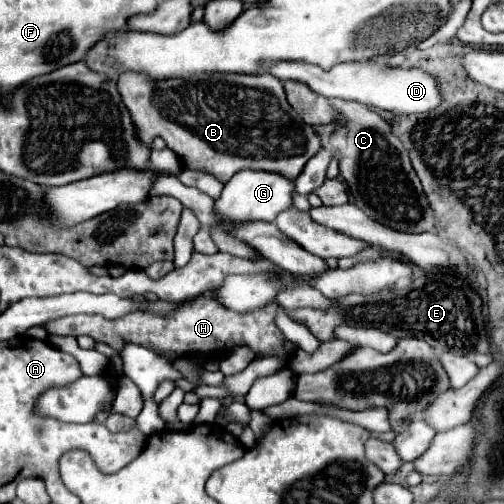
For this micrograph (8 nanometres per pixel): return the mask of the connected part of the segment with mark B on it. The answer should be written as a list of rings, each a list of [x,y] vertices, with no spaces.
[[[124,73],[118,79],[118,91],[122,89],[122,103],[126,105],[138,141],[150,145],[158,135],[166,141],[186,169],[198,169],[214,173],[220,181],[230,181],[230,177],[242,169],[262,169],[274,173],[286,173],[296,179],[302,167],[312,155],[322,147],[320,137],[310,125],[306,125],[298,113],[286,101],[282,81],[270,73],[258,77],[234,75],[232,87],[220,87],[220,77],[178,77],[174,81],[146,81],[136,73]]]

